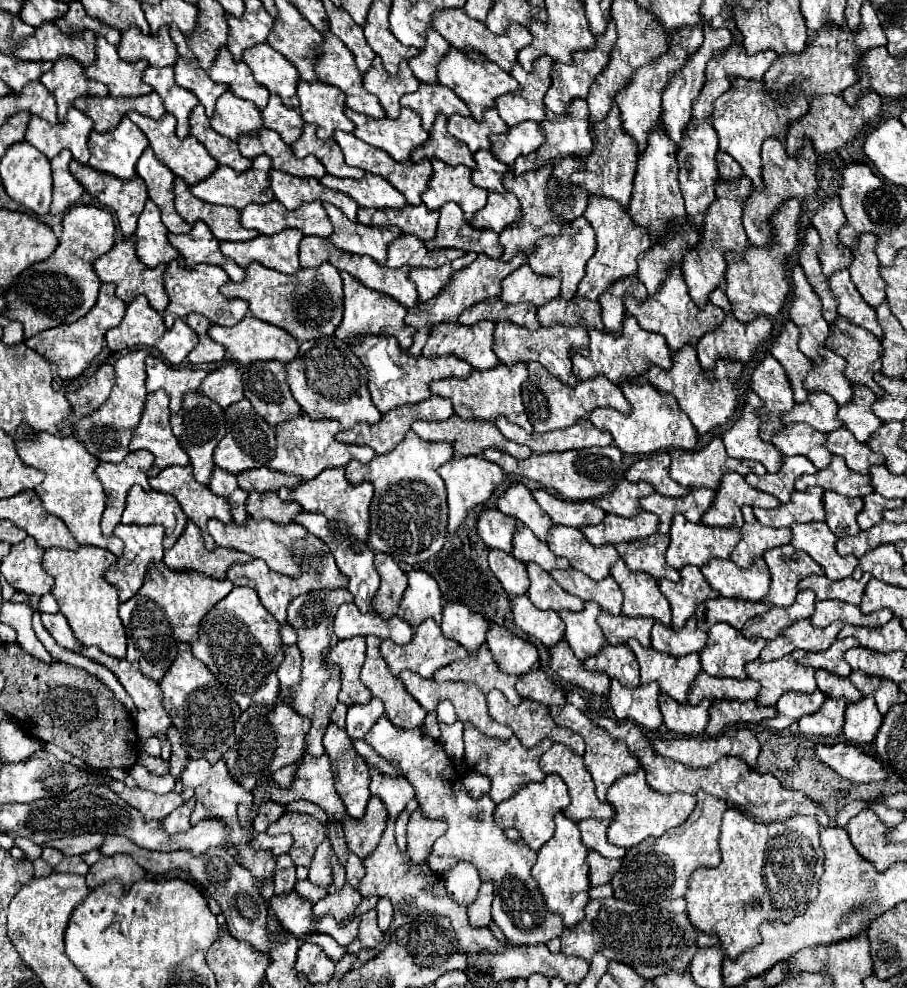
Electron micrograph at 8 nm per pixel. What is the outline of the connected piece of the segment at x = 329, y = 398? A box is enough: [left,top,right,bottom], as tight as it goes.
[286,337,380,429]

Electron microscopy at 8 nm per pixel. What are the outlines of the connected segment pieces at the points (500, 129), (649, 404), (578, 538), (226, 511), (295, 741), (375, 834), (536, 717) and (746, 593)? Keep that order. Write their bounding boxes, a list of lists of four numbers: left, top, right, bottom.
[[448,109,508,153],[590,379,698,455],[548,525,620,581],[150,465,232,551],[222,701,310,791],[344,799,386,859],[486,691,584,755],[700,559,772,603]]

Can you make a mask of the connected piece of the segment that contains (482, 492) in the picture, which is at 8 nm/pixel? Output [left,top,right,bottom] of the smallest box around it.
[438,457,506,533]

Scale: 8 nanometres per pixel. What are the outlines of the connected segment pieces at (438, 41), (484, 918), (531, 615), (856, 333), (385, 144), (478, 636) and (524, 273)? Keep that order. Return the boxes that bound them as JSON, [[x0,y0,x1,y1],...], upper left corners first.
[[408,29,450,85],[468,881,492,927],[512,595,564,647],[828,317,884,397],[346,109,428,163],[442,603,488,655],[500,263,558,309]]

